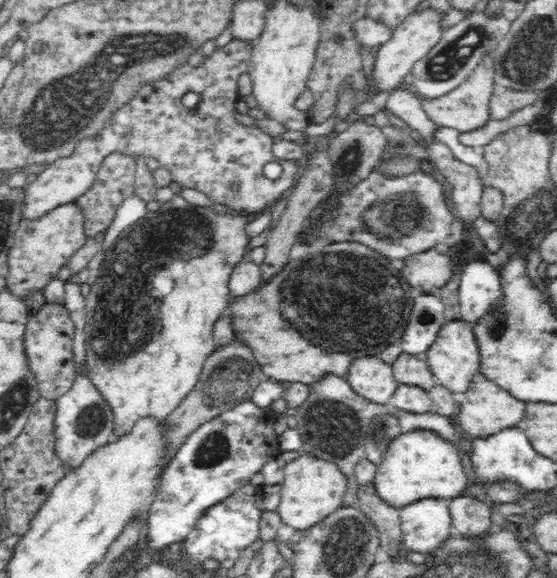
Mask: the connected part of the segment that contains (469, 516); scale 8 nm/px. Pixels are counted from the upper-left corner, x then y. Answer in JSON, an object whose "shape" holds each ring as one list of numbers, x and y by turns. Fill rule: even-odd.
{"shape":[[456,497,450,503,450,511,452,527,460,538,476,539,500,528,492,522,492,512,488,505,478,499]]}

